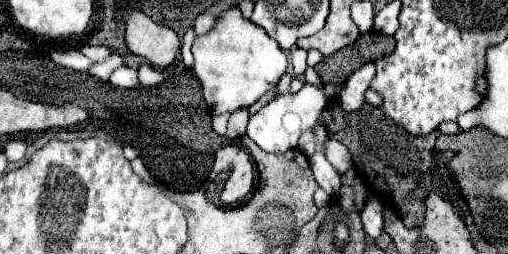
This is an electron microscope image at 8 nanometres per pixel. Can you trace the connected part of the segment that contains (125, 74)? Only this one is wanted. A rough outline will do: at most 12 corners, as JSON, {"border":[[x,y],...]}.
{"border":[[119,67],[111,73],[109,83],[121,89],[139,85],[137,71]]}

